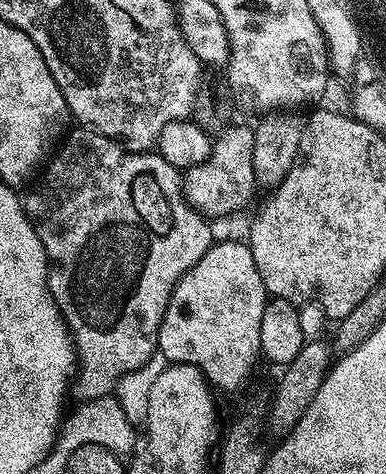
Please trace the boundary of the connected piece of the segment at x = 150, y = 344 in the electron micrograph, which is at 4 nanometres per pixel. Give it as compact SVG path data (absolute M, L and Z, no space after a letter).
M78 126L75 129L74 133L71 131L61 141L60 147L53 153L49 163L45 165L44 171L41 173L41 176L43 175L42 181L27 196L24 196L24 207L27 218L36 230L36 238L40 238L46 251L50 293L60 314L66 320L66 327L70 330L70 339L74 342L76 371L72 377L72 396L73 399L75 396L76 401L83 402L111 395L117 389L120 378L124 378L124 374L128 374L132 370L140 370L140 366L144 366L144 362L151 360L158 352L160 322L164 318L164 310L172 298L172 290L180 282L182 275L188 270L192 270L192 266L196 266L196 262L200 262L200 258L204 258L210 245L215 243L216 235L214 236L213 230L210 229L211 221L198 212L187 199L184 180L179 169L173 168L165 158L157 154L149 156L146 152L125 152L122 149L125 147L109 136L101 136L100 133L85 126Z

